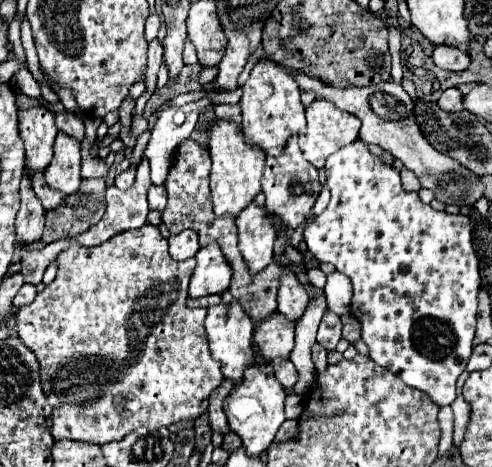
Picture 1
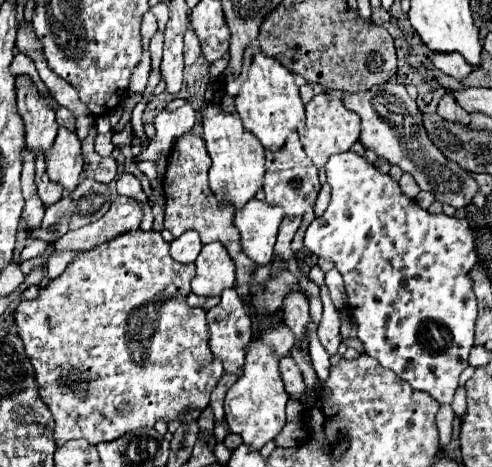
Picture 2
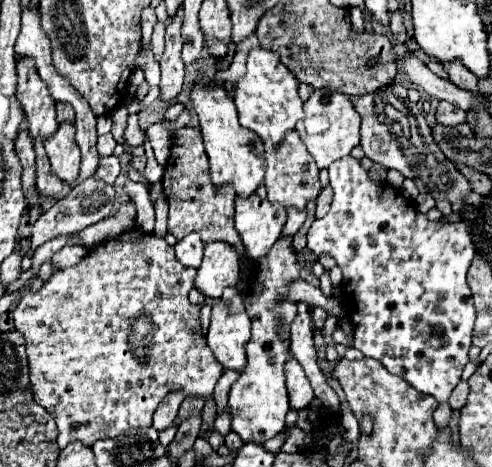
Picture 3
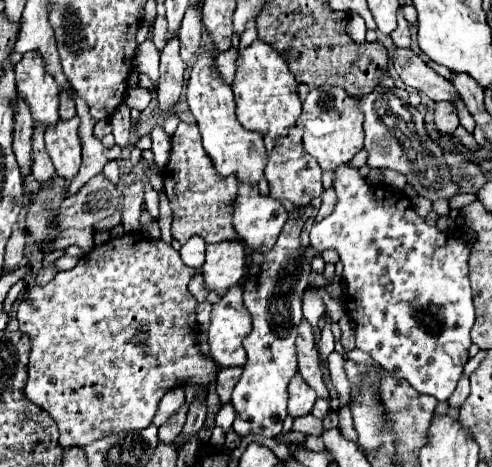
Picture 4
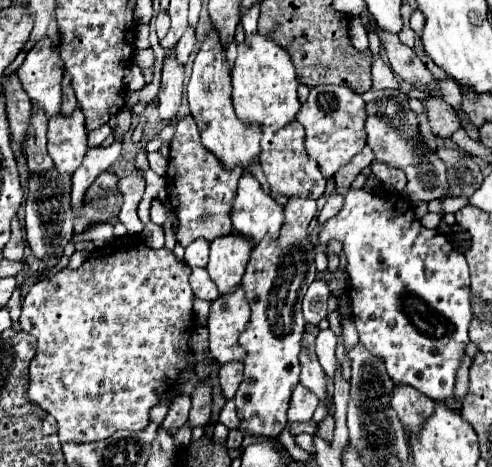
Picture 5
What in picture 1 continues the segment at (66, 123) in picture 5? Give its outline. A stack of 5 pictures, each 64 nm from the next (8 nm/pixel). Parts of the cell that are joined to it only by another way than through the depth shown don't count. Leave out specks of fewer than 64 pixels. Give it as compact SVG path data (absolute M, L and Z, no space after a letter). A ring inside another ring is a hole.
M58 132L54 142L54 158L44 170L50 188L60 190L64 196L76 192L82 182L80 176L80 142L64 132Z

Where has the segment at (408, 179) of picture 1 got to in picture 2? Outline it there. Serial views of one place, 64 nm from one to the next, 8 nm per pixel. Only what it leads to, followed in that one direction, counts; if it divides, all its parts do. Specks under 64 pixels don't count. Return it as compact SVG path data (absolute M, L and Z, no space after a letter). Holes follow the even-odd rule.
M402 174L402 178L400 178L400 188L402 188L402 192L408 194L410 198L414 198L414 196L420 192L420 188L414 184L414 180L412 180L408 174Z

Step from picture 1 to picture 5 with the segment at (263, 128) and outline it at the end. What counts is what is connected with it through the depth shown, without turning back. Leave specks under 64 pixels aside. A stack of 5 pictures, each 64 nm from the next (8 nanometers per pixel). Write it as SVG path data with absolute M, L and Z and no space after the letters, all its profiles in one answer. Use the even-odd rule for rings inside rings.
M252 34L242 44L238 44L238 58L232 68L232 102L236 116L242 122L256 122L260 126L286 126L294 120L300 110L300 100L296 96L298 80L294 64L288 52L278 46L272 38L262 34Z

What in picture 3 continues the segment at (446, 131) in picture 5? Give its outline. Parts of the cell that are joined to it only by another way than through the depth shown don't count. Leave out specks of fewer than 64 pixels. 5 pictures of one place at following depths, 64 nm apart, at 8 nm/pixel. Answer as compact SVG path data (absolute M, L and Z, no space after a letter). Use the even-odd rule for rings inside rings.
M440 102L438 110L436 110L436 122L442 126L458 126L466 122L466 112L456 108L454 104L448 102Z

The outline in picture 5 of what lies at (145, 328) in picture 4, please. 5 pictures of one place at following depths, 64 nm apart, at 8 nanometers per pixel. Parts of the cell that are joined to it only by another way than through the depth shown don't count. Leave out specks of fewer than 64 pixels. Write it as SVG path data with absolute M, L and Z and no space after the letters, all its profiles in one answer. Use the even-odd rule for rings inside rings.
M134 242L120 250L116 248L110 252L94 252L78 270L62 270L62 272L54 274L52 278L36 282L28 290L28 294L24 296L24 302L22 302L20 328L38 338L38 352L30 364L28 398L32 400L32 404L44 408L46 412L50 412L56 418L60 442L64 442L64 440L96 442L96 440L104 440L104 438L112 436L118 430L144 430L148 426L150 408L160 400L160 396L164 392L168 392L176 384L176 380L184 368L192 368L196 364L196 358L190 352L190 336L196 328L196 320L194 320L194 310L192 310L194 294L188 284L188 278L190 278L190 268L186 264L178 264L176 256L172 252L168 252L166 248L152 250L144 242Z

